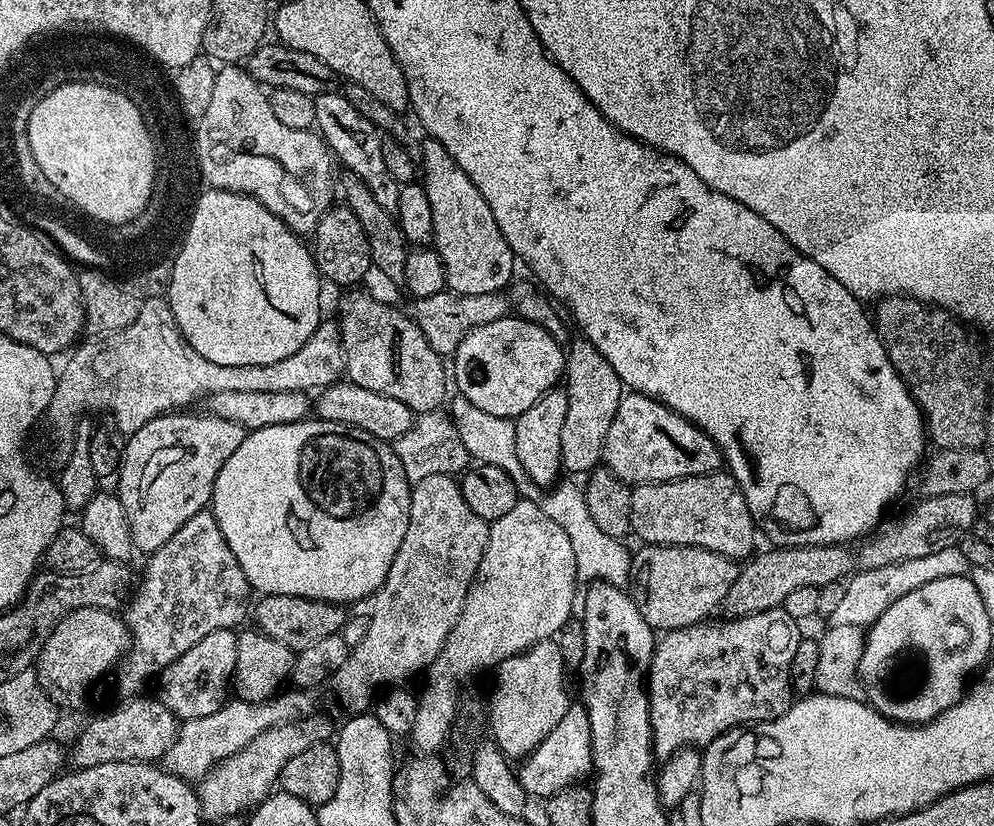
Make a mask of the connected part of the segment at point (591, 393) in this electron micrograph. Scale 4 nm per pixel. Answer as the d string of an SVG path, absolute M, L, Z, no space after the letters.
M583 338L575 340L567 345L564 361L568 405L566 422L562 422L560 462L565 473L587 474L601 463L606 434L610 434L610 422L614 422L614 414L618 414L620 398L625 395L626 389L618 374L614 374L614 366L610 366L610 362L602 358L600 351L590 341Z

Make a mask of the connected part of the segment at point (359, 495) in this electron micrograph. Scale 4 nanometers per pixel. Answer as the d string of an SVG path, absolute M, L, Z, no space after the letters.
M305 418L293 424L251 429L245 435L242 446L238 446L238 450L226 458L226 466L218 470L210 511L218 522L222 538L226 538L230 550L234 550L234 558L238 558L238 566L242 566L242 574L246 574L249 585L255 591L257 588L257 593L270 596L290 594L311 600L325 600L327 604L351 606L355 600L367 601L375 596L382 582L386 582L386 574L390 574L390 562L394 562L394 554L398 554L398 546L402 546L402 537L406 535L406 526L410 522L411 497L412 484L406 478L406 470L402 470L402 462L398 462L398 454L389 441L374 438L374 434L366 434L366 430L352 428L349 424Z

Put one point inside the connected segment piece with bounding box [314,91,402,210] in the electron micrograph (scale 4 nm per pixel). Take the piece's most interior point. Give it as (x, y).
(351, 138)

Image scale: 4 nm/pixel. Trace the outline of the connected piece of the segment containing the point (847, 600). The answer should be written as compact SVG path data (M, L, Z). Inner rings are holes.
M951 548L935 551L922 558L910 558L908 561L900 561L897 564L882 566L880 569L864 569L856 571L847 577L844 584L842 599L838 602L834 614L827 616L827 623L831 626L858 626L867 629L898 598L910 594L910 590L918 590L918 586L926 586L926 582L934 582L938 578L950 578L954 570L964 570L969 567L968 559L959 551Z

